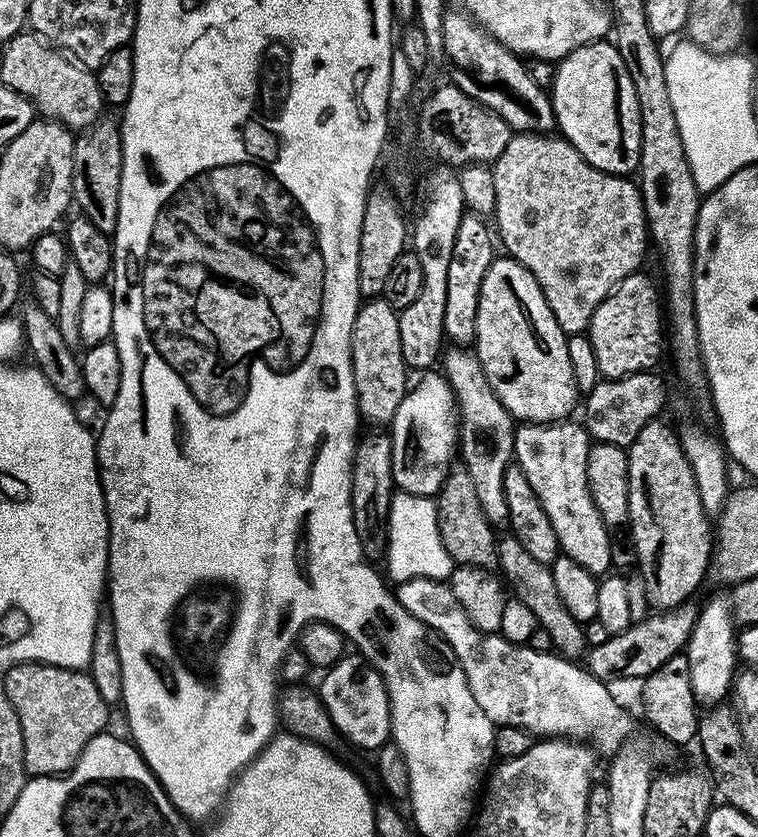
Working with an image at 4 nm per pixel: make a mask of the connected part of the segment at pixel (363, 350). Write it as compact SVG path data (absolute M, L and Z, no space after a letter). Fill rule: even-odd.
M368 298L361 303L352 327L350 354L359 419L374 424L370 426L391 425L395 410L410 388L410 372L402 358L400 312L392 308L390 302L383 298Z

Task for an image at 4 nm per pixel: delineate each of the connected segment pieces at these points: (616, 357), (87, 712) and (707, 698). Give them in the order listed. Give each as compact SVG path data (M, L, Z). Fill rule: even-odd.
M637 274L635 276L627 276L620 285L616 287L616 289L606 297L594 310L594 314L591 316L591 321L589 322L586 329L586 337L588 336L590 340L590 346L592 350L590 350L591 357L594 358L596 362L596 368L601 377L605 379L618 379L622 377L626 377L630 374L634 374L636 372L644 372L644 371L653 371L657 366L657 362L660 358L660 354L662 352L662 328L660 326L660 300L656 297L656 288L651 284L650 281L644 277L644 274Z
M18 664L3 673L2 687L16 707L24 739L24 770L29 777L59 776L75 768L84 748L95 736L101 735L108 724L110 706L99 694L91 675L75 668L59 668L53 664Z
M714 596L697 613L693 631L686 647L686 655L690 662L691 689L699 705L714 706L731 691L738 663L737 633L735 619L732 615L731 599Z

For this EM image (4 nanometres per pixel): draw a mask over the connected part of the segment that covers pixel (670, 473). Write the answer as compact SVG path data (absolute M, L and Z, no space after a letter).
M657 418L643 426L637 440L628 446L628 518L630 528L640 535L636 548L640 551L640 566L651 599L661 605L661 609L674 609L680 604L688 604L691 596L700 588L704 575L710 572L714 560L714 524L707 510L703 508L698 492L694 470L681 446L677 431L663 424Z

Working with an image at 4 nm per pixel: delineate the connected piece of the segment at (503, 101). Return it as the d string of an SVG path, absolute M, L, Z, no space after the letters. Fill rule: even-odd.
M459 6L449 7L442 18L442 38L444 46L443 55L452 59L452 68L456 73L450 76L451 83L464 91L476 103L484 105L503 118L516 134L544 134L553 127L552 102L542 89L536 85L536 80L524 69L525 61L516 53L511 52L502 42L498 42L485 29L480 27L463 8Z

